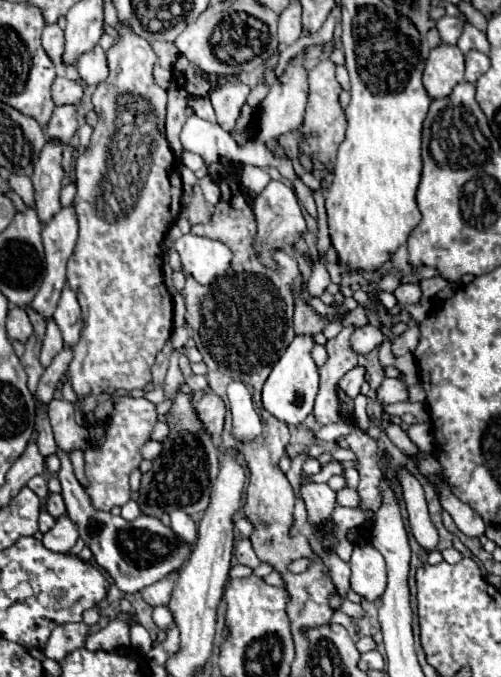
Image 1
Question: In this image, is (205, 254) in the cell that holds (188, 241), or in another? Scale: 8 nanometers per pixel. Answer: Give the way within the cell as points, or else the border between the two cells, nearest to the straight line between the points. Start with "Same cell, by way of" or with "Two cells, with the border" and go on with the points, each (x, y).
Same cell, by way of (196, 250)

